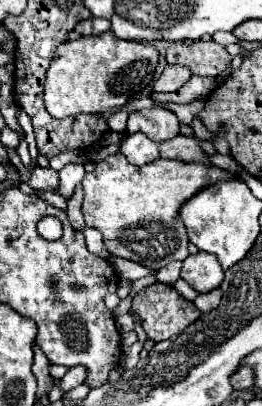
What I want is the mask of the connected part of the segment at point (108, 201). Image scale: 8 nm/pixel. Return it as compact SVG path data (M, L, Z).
M123 154L109 156L95 164L95 170L83 178L83 216L85 226L103 234L105 248L113 256L139 262L147 268L163 268L173 260L185 260L187 232L179 220L179 206L207 184L227 180L233 174L203 164L187 164L179 160L155 160L145 166L131 164Z

